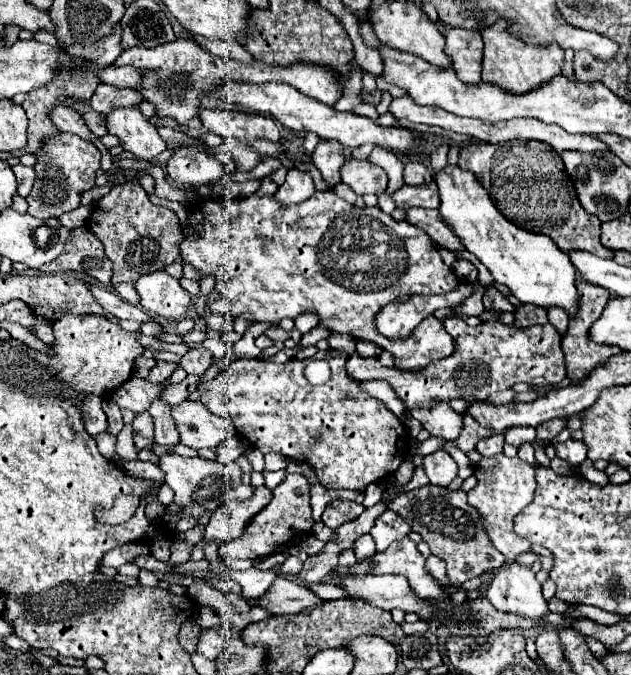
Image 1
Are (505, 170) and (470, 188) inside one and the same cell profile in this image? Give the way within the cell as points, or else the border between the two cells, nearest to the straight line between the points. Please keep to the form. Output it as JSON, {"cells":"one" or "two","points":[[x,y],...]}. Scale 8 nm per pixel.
{"cells":"two","points":[[458,164],[462,169],[472,171],[476,175],[478,181],[490,194],[490,199],[500,210],[500,213],[517,226]]}

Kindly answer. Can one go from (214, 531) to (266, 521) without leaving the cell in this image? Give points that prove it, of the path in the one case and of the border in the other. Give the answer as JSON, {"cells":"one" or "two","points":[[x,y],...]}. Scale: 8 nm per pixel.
{"cells":"two","points":[[219,546],[242,537],[252,519],[268,506],[268,503],[272,500],[273,491]]}

